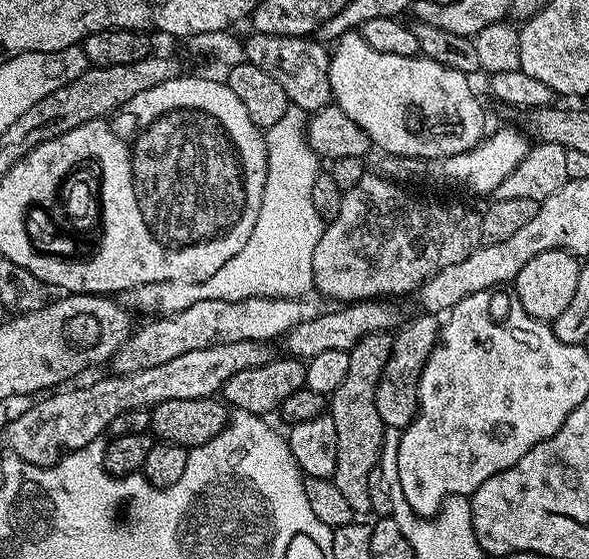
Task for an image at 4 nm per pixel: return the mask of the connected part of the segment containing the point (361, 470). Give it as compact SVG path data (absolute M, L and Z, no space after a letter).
M390 333L367 334L367 338L349 349L347 378L343 378L339 390L335 390L327 400L327 415L335 422L335 431L339 437L339 459L335 462L335 474L331 479L355 514L371 511L373 504L375 508L375 496L373 500L369 479L372 478L373 472L375 476L375 469L380 465L381 457L387 448L387 429L383 418L379 418L375 392L385 363L391 358L392 349L393 336Z

